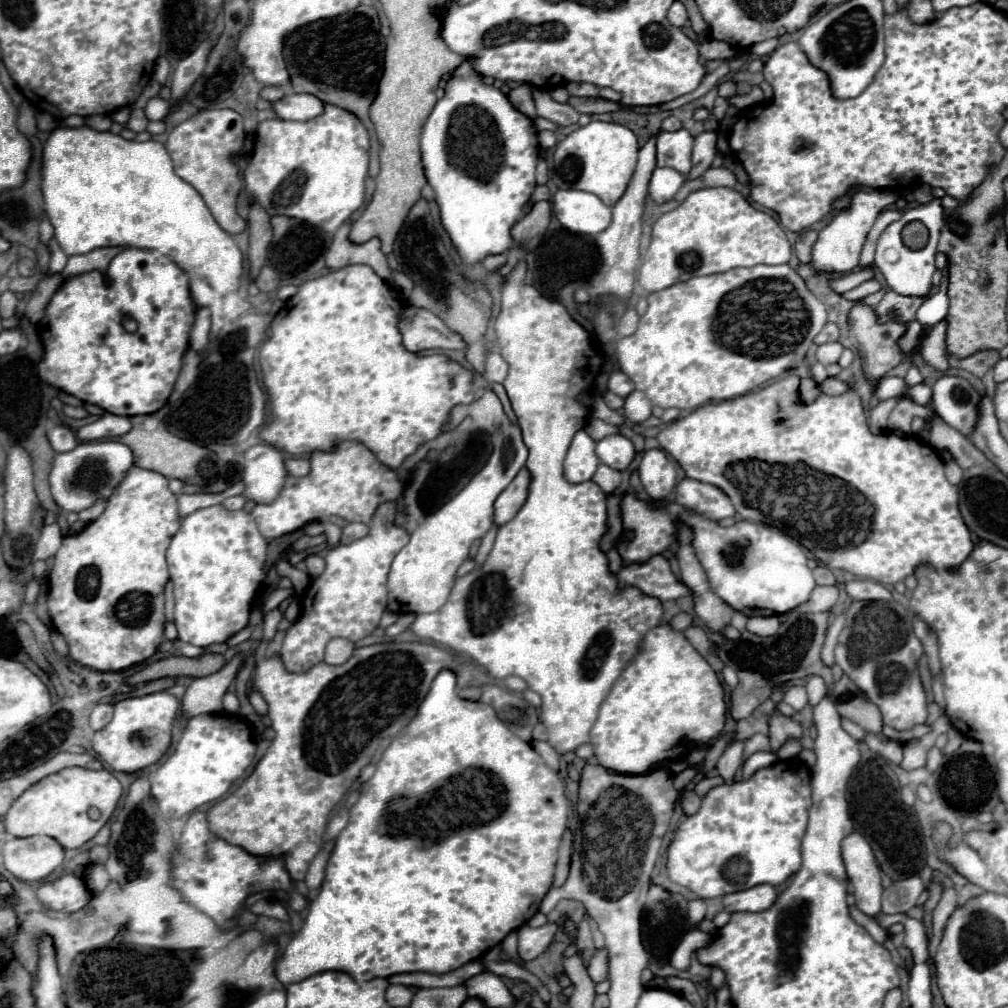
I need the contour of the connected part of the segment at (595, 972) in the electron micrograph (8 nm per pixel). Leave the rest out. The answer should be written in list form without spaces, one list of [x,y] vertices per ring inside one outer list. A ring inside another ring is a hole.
[[[606,949],[594,953],[594,957],[590,959],[590,965],[588,965],[588,975],[594,983],[602,983],[608,979],[608,953],[606,953]]]

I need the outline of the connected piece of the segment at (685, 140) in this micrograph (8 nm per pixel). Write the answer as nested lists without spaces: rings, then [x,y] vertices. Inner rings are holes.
[[[686,129],[678,131],[660,131],[656,135],[656,165],[672,167],[678,173],[686,175],[690,171],[690,153],[692,153],[692,135]]]

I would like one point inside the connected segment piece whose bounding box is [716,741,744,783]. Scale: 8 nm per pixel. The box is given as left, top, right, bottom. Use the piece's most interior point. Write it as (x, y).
(731, 759)

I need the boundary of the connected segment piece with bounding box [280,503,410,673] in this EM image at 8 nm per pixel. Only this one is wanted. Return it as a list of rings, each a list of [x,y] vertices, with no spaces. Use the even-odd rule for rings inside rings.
[[[382,503],[372,519],[370,535],[332,547],[324,557],[326,569],[318,577],[312,577],[306,597],[302,597],[302,607],[298,621],[284,635],[282,643],[282,663],[290,673],[306,673],[310,667],[324,659],[324,647],[334,637],[344,637],[350,641],[360,641],[368,637],[380,623],[380,617],[388,601],[388,571],[398,555],[398,551],[410,541],[410,535],[402,527],[394,527],[396,505]]]

